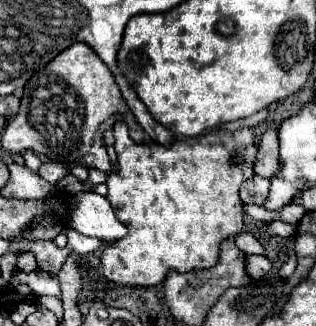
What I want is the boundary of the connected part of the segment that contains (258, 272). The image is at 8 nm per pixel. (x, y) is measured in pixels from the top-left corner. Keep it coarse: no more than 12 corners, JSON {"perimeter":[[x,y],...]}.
{"perimeter":[[248,256],[246,272],[254,280],[270,272],[266,256]]}

